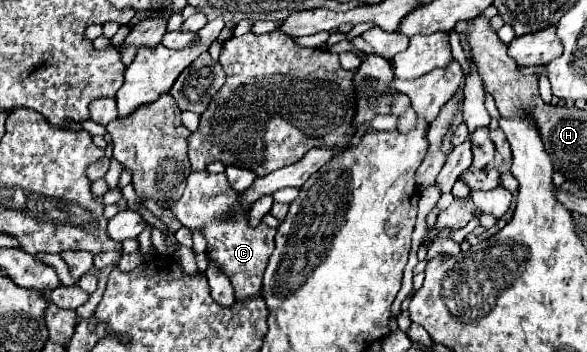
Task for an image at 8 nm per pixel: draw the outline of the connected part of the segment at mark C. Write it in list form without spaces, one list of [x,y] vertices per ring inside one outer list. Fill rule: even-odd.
[[[200,171],[188,177],[188,185],[178,201],[164,203],[162,207],[172,209],[172,213],[184,227],[204,231],[204,237],[208,241],[208,249],[206,249],[208,257],[216,261],[222,267],[222,271],[230,277],[236,299],[244,301],[262,291],[262,275],[274,251],[276,229],[270,229],[266,223],[260,223],[258,227],[250,227],[248,213],[240,207],[238,197],[240,195],[228,185],[224,173],[212,175],[208,171]],[[228,209],[236,209],[236,213],[232,217],[226,217]]]

